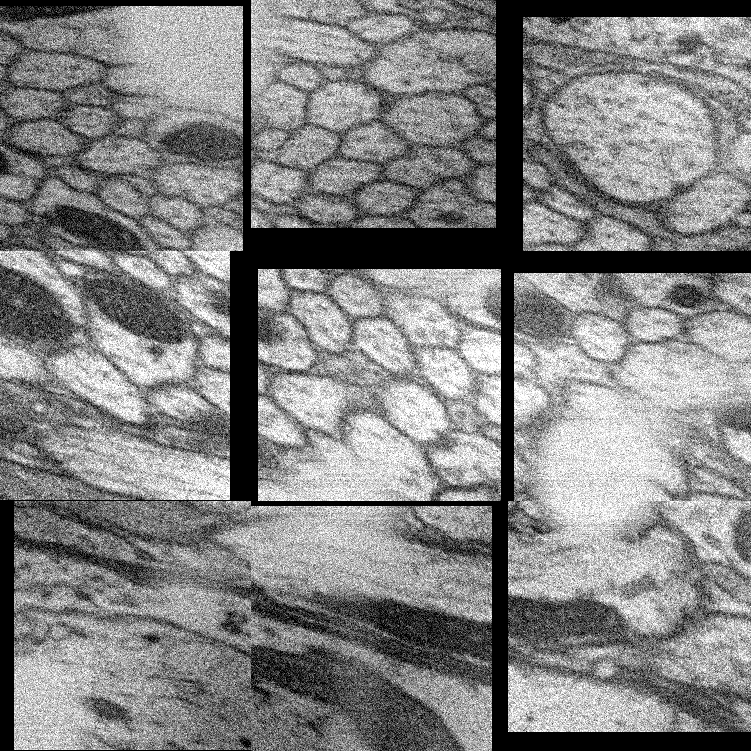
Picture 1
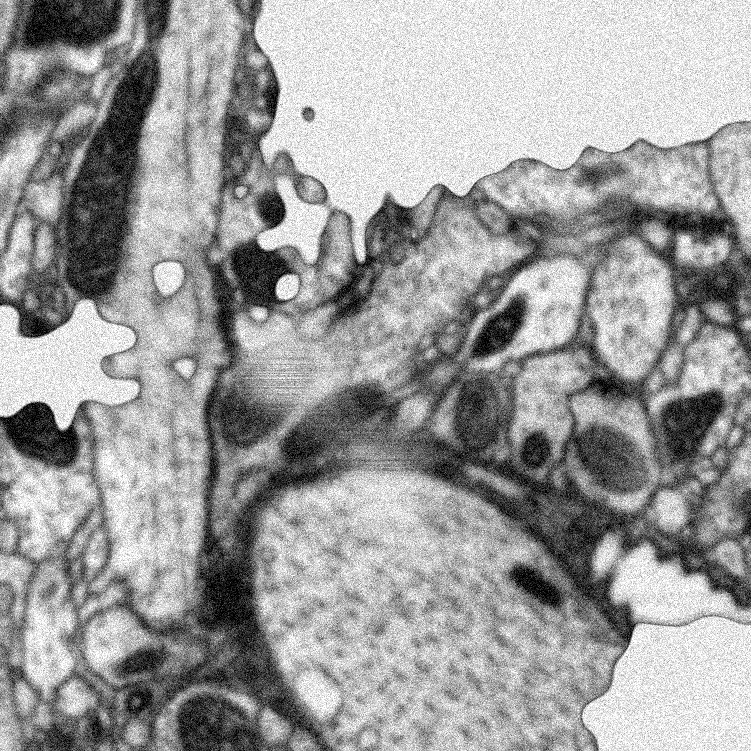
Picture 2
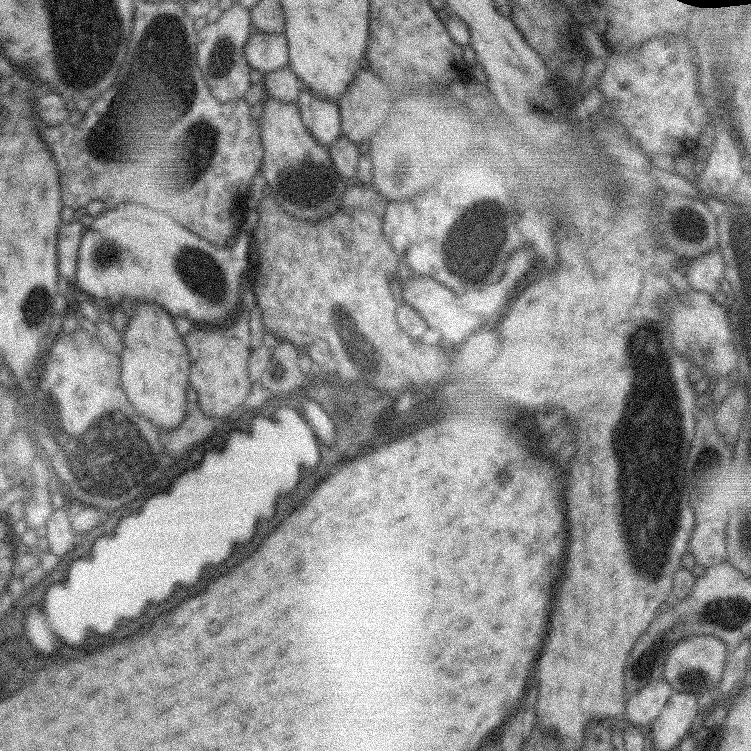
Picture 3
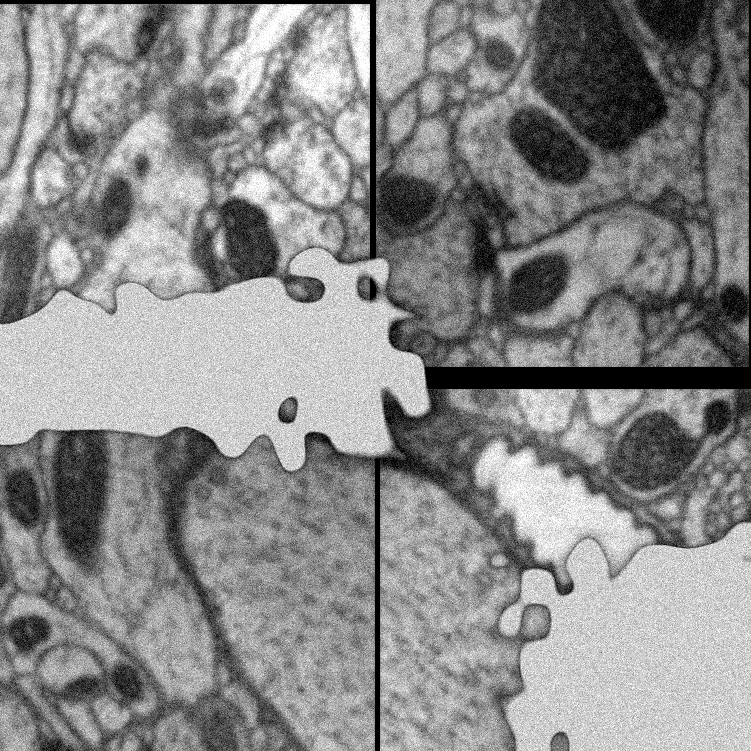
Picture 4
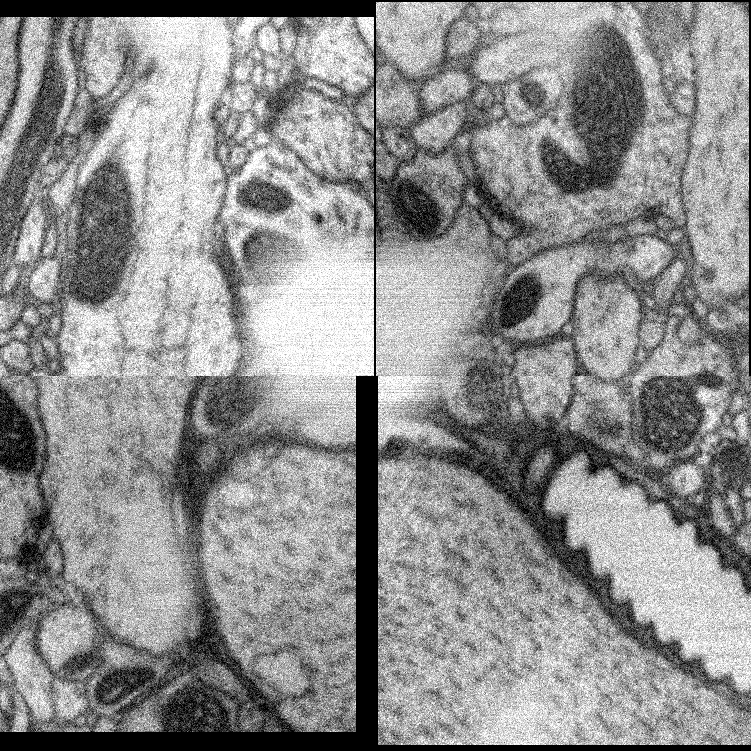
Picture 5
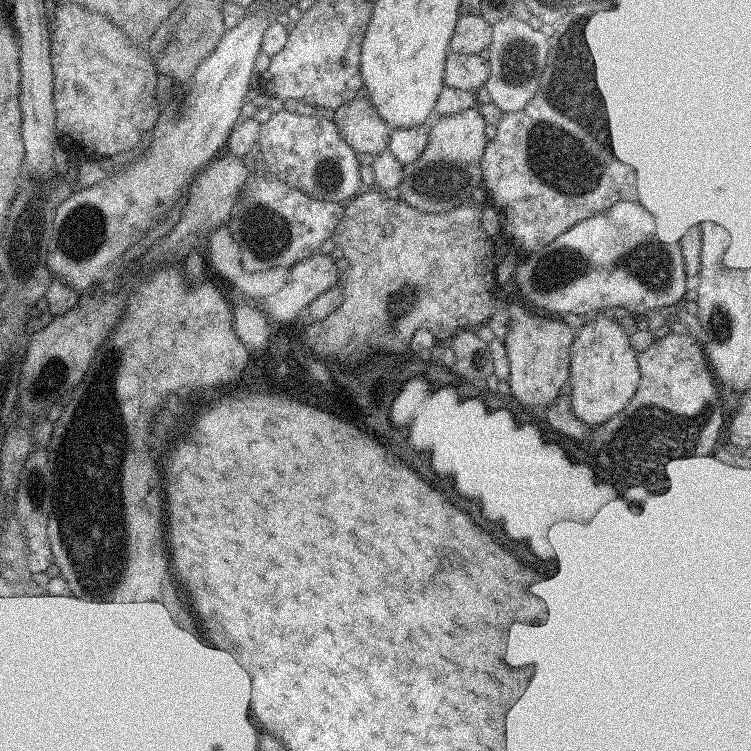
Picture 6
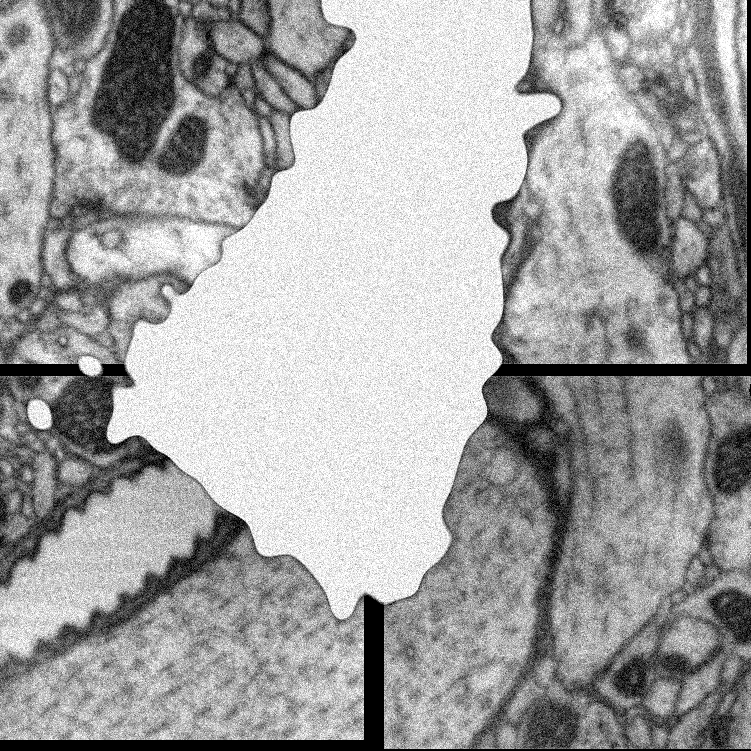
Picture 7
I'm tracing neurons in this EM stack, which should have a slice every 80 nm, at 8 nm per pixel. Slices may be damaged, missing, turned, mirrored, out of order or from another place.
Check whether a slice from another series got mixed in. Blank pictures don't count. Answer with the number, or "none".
1

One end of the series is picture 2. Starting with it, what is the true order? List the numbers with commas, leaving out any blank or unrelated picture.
2, 5, 7, 4, 3, 6

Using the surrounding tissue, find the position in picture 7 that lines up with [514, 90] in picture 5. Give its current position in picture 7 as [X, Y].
[214, 65]

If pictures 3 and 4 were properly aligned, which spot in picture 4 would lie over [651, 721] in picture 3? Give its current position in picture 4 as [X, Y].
[109, 730]

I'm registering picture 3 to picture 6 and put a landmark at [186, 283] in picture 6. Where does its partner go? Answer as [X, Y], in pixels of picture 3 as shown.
[564, 285]

